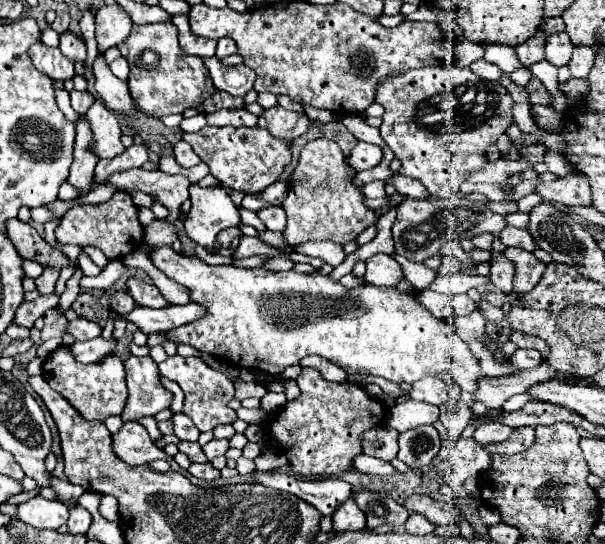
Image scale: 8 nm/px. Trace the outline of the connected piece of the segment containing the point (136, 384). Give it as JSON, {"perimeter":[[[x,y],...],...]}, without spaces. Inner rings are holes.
{"perimeter":[[[130,356],[124,368],[128,382],[128,400],[122,412],[122,420],[138,420],[170,408],[172,394],[160,384],[158,366],[150,356]]]}

